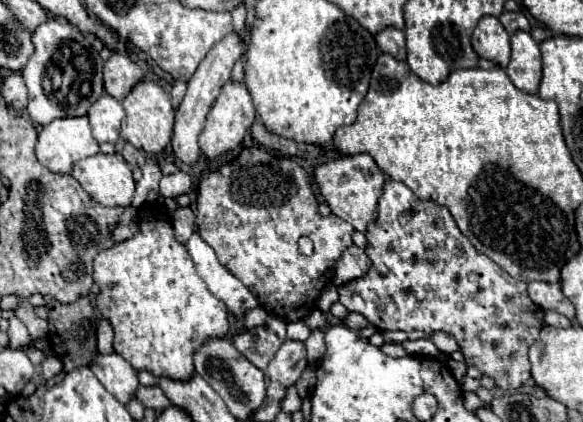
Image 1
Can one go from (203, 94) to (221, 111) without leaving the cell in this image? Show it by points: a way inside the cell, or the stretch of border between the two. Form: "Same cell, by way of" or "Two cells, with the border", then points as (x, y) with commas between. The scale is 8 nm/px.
Two cells, with the border (201, 155), (198, 138), (203, 132), (207, 115), (219, 96), (221, 87), (231, 78)

